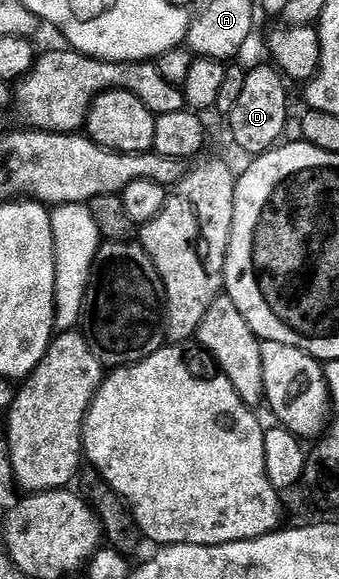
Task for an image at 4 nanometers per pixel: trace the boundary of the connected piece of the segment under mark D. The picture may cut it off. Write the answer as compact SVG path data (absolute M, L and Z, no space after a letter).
M272 63L257 64L246 71L239 102L235 102L235 106L227 114L229 132L243 151L253 152L252 154L268 152L282 139L280 136L289 124L289 92L285 87L285 77Z

